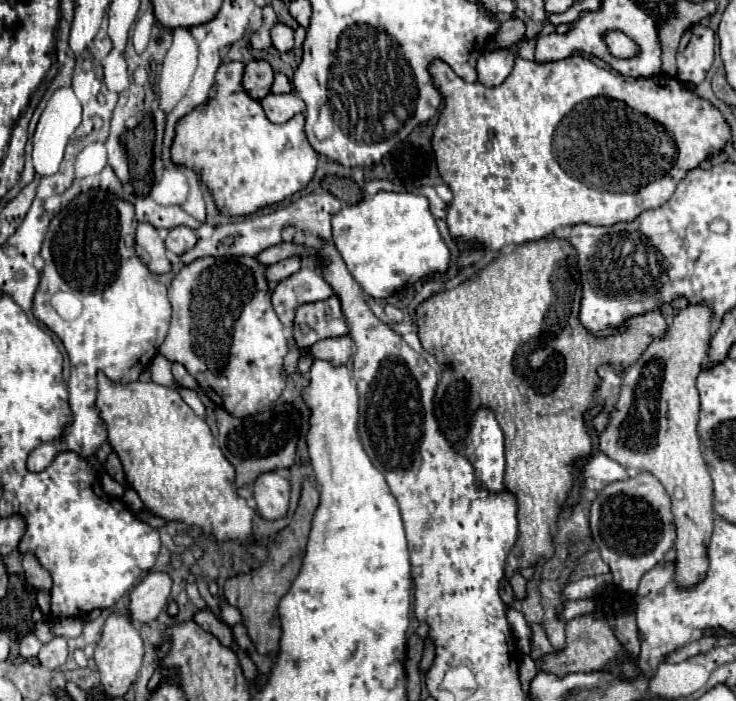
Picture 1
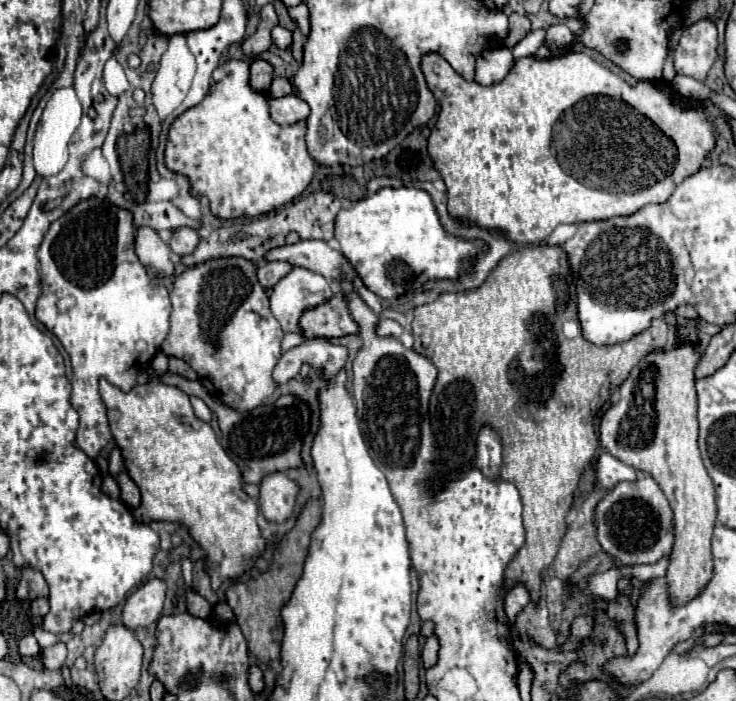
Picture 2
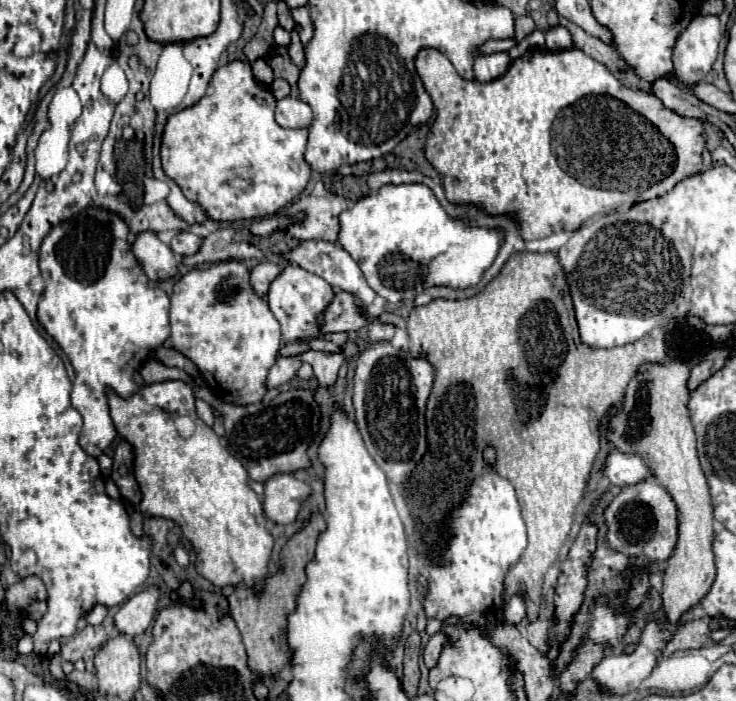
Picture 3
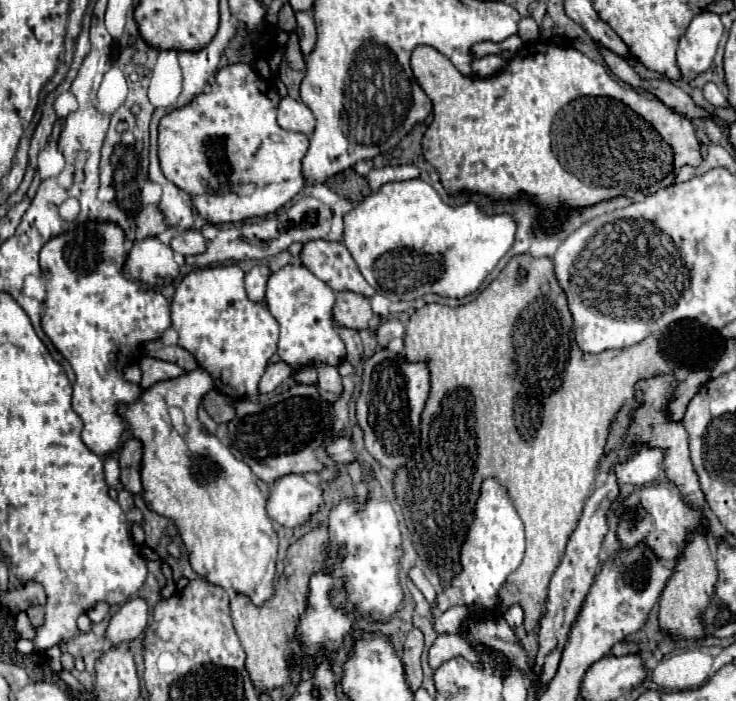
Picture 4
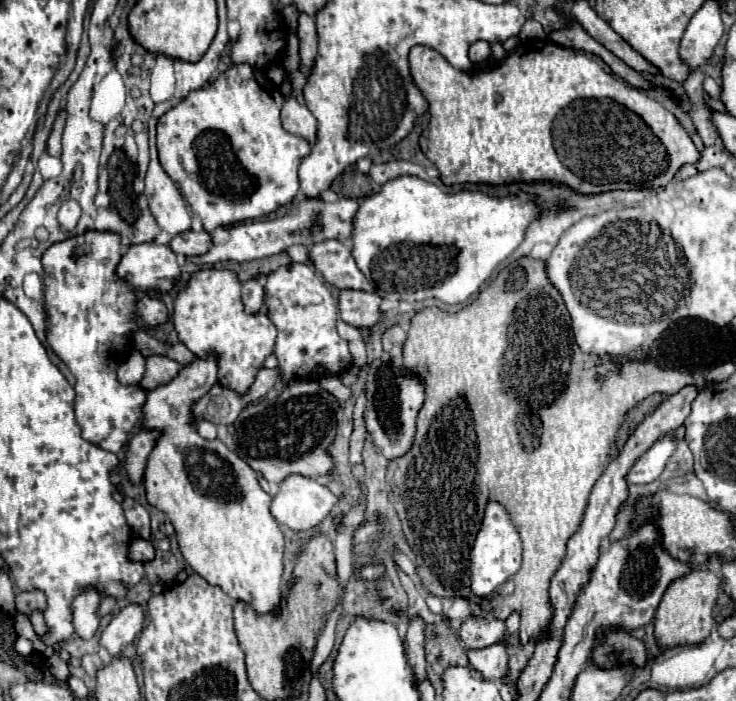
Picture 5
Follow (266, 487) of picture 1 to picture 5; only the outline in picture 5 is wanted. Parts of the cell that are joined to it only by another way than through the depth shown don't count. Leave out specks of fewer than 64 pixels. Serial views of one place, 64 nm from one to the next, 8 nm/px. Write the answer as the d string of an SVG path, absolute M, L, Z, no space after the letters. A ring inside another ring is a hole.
M290 474L280 482L270 512L278 524L292 530L310 530L330 514L336 500L338 498L326 486L312 478Z

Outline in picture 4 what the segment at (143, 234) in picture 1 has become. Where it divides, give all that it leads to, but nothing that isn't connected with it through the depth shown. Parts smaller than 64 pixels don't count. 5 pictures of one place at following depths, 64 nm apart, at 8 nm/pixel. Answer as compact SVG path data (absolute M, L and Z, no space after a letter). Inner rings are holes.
M158 238L134 242L124 272L126 276L132 276L132 280L142 280L152 286L170 284L180 274L172 248Z

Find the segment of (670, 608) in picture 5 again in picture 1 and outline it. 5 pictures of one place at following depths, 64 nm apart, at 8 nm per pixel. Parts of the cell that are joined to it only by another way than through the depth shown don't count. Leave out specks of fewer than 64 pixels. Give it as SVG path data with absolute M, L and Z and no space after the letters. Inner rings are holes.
M688 304L684 310L674 314L672 326L664 332L662 338L654 338L650 346L644 350L640 360L636 360L624 376L624 388L620 392L616 412L612 414L612 424L600 434L600 452L618 462L624 468L634 468L638 472L654 474L666 492L672 498L672 512L678 530L676 538L676 580L682 586L696 584L704 572L708 570L708 540L712 536L712 480L708 474L708 466L700 452L700 440L696 434L698 424L698 388L696 378L702 370L702 364L708 358L710 338L712 338L714 312L708 304Z

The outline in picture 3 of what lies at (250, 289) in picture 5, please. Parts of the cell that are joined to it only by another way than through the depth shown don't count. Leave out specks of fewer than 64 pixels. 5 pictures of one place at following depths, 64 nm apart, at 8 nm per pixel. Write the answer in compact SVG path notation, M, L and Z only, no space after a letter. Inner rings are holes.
M262 264L254 266L252 272L252 288L256 288L256 292L260 292L260 296L268 294L268 288L272 284L272 280L282 272L284 268L280 264L272 264L272 268L262 268Z

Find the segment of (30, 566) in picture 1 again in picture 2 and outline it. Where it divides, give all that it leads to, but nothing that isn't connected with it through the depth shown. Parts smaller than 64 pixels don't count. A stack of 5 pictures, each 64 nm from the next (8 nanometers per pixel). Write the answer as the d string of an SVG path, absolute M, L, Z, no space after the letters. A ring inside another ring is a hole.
M24 566L16 596L18 598L30 598L30 600L34 600L38 596L48 596L48 584L46 584L44 576L38 570Z

